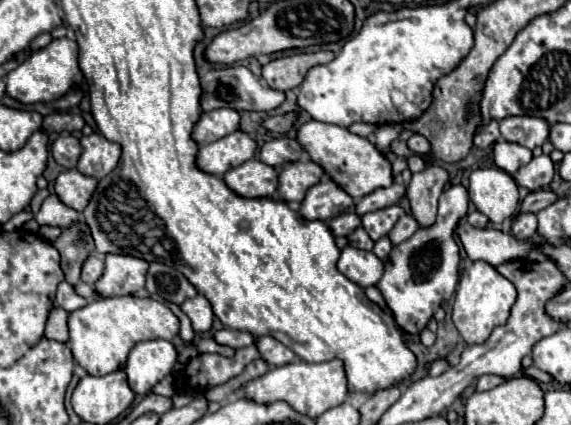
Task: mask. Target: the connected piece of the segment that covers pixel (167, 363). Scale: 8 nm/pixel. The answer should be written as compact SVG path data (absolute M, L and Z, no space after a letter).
M147 340L139 342L127 358L125 374L129 376L129 388L135 394L147 394L159 380L171 374L177 362L175 346L167 340Z

